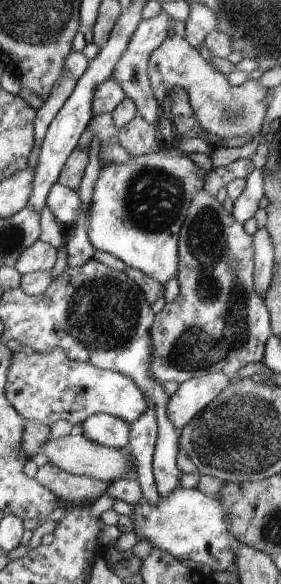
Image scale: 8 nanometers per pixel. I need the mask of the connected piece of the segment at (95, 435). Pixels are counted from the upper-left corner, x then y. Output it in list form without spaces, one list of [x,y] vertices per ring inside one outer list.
[[[97,413],[86,418],[82,426],[83,434],[94,443],[111,448],[128,449],[131,430],[129,422],[107,413]]]

